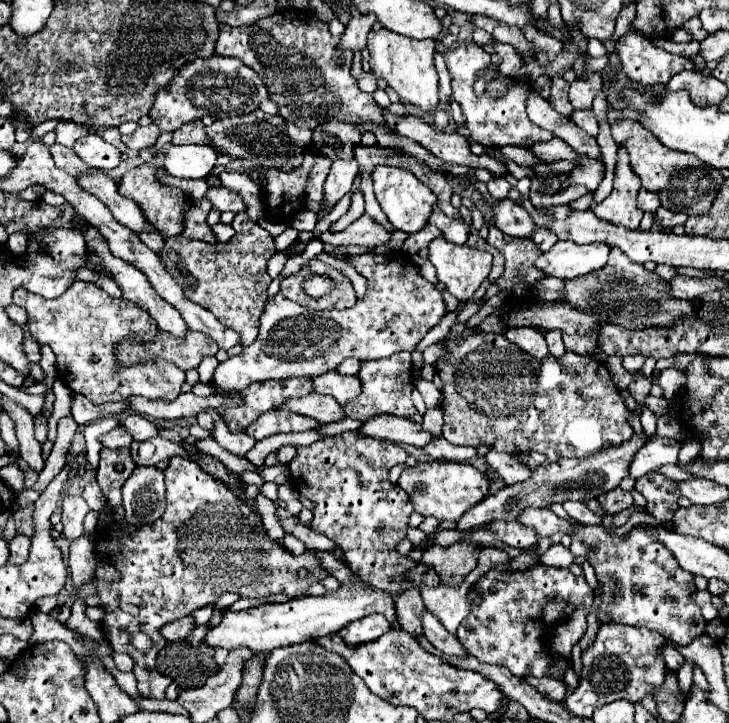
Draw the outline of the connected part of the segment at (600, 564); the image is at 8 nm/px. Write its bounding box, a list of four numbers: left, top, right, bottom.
[576,526,706,646]

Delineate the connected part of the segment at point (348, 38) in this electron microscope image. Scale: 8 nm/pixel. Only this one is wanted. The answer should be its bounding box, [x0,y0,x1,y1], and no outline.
[338,8,376,52]

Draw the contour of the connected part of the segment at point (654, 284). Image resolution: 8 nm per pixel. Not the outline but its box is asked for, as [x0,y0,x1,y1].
[562,248,694,330]

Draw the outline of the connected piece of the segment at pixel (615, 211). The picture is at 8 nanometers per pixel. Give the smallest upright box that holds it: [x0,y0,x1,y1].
[594,148,642,230]

